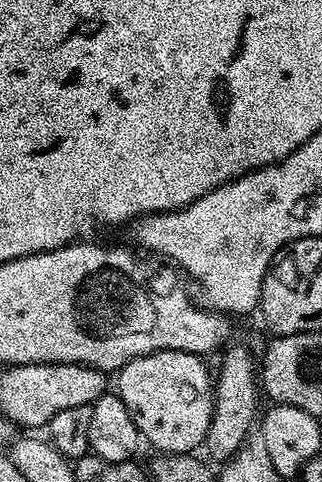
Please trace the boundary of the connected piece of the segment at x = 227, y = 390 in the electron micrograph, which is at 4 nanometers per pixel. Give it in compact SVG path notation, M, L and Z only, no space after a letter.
M237 344L237 346L230 345L225 351L226 354L221 364L221 370L217 372L215 380L215 387L213 390L215 408L214 414L211 416L210 428L207 431L207 438L205 441L205 449L207 448L208 454L219 464L227 461L238 450L240 444L246 439L249 433L252 431L254 424L256 423L259 409L259 396L261 400L261 394L259 391L259 378L257 375L257 364L252 354L243 344Z

